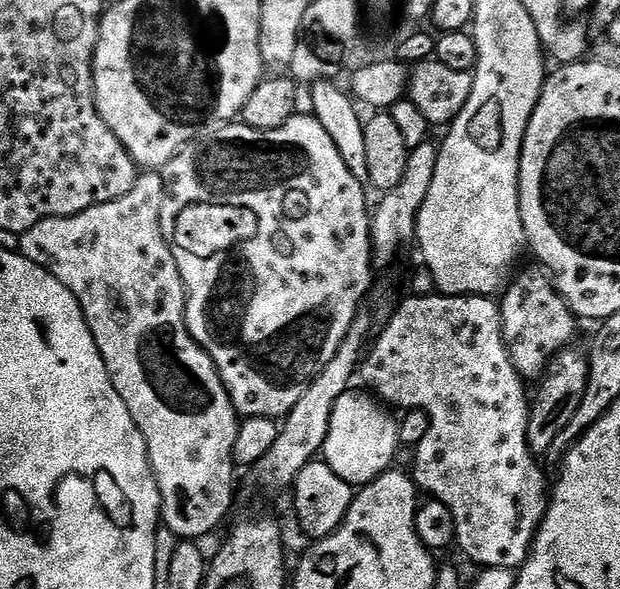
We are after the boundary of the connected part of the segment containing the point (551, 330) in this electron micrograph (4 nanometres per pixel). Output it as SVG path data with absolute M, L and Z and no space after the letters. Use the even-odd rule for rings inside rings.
M542 265L534 266L524 266L516 274L510 287L502 292L499 303L499 312L503 318L503 336L507 341L513 365L524 381L542 380L547 366L558 351L564 351L576 342L576 315L559 294L554 278L547 268Z

